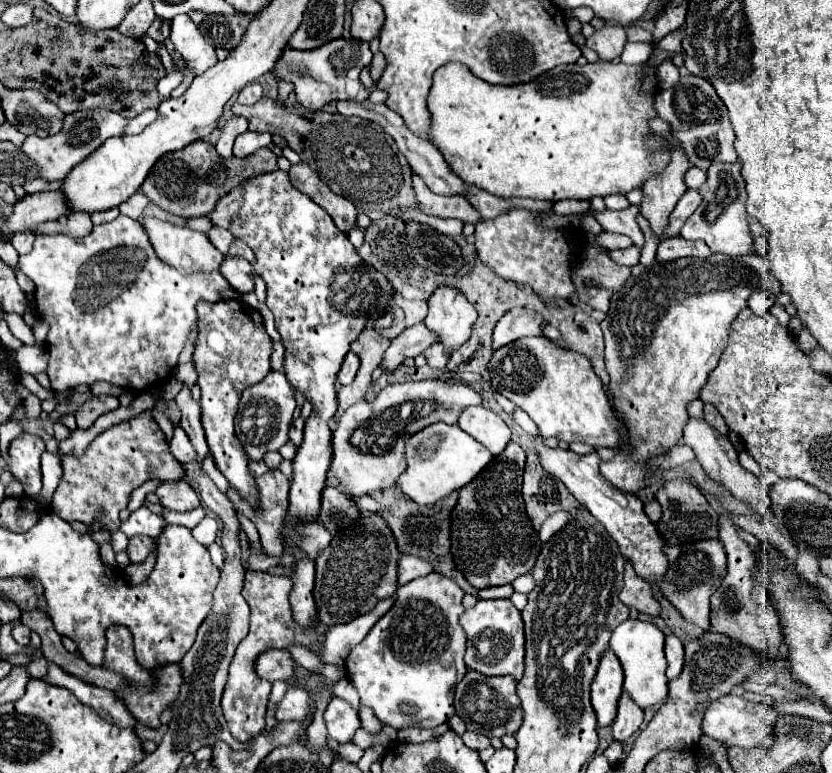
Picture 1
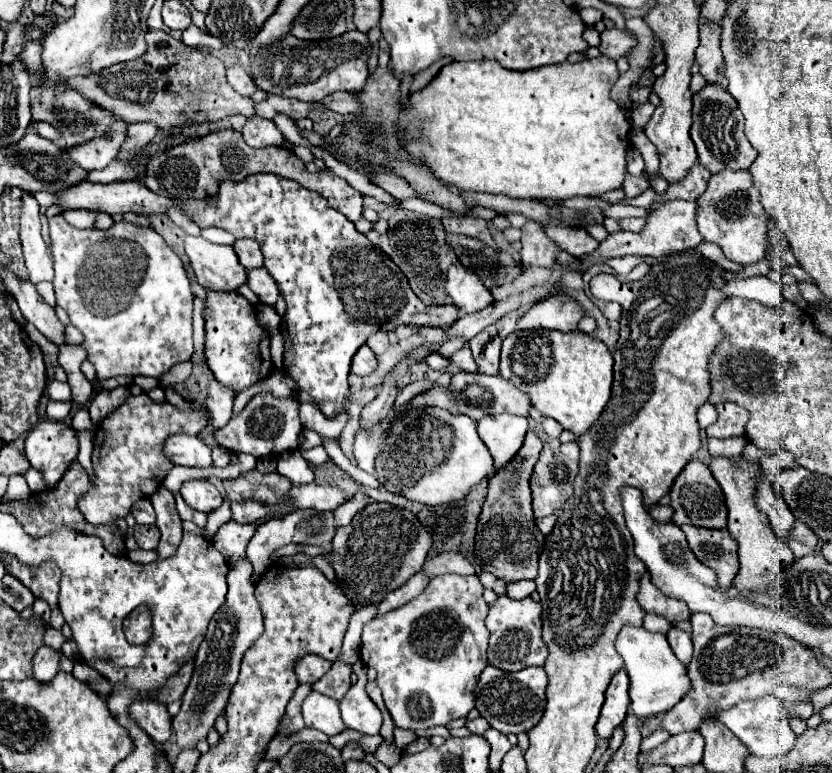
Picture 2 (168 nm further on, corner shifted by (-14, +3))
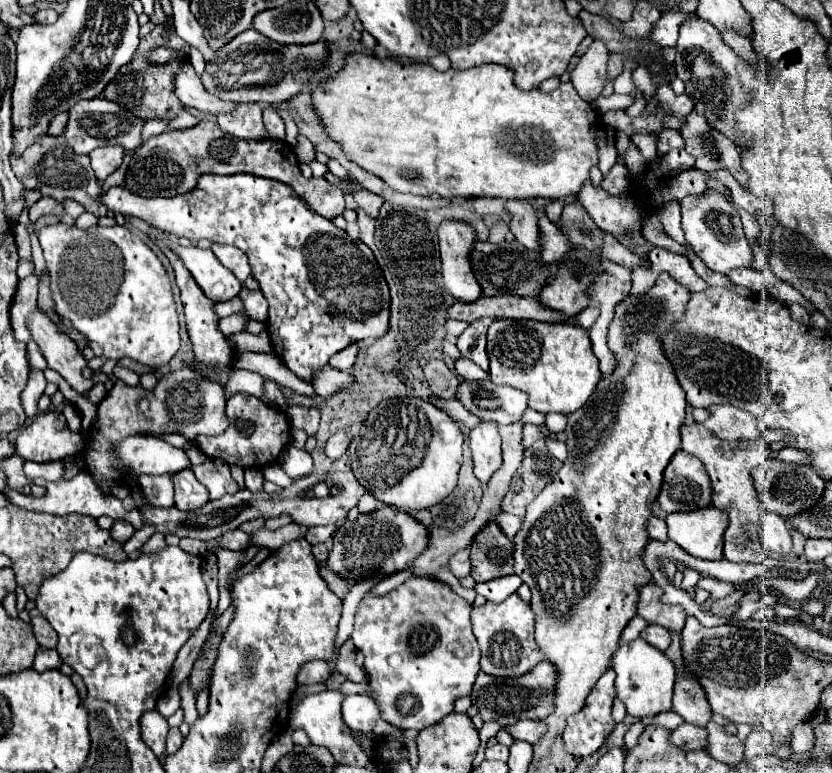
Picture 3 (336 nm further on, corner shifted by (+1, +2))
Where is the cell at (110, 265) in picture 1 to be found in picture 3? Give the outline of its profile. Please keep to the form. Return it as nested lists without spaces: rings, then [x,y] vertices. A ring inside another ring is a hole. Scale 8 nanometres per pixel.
[[[49,225],[39,231],[39,243],[51,275],[51,299],[59,317],[65,317],[91,343],[101,345],[103,359],[135,359],[147,367],[163,367],[179,349],[178,312],[169,283],[169,275],[157,255],[127,227],[77,229],[75,225]]]

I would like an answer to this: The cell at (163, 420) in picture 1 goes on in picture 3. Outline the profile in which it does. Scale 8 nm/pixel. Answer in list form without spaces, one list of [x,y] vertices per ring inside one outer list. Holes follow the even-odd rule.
[[[115,367],[115,369],[113,369],[113,375],[115,375],[117,379],[121,379],[121,381],[123,381],[125,385],[129,385],[129,387],[137,387],[137,385],[139,385],[139,375],[133,373],[131,369]]]

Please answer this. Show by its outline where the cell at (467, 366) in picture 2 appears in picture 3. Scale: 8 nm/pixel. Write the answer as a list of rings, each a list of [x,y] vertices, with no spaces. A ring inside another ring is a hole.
[[[457,359],[455,361],[455,373],[461,375],[465,381],[481,381],[481,379],[487,379],[487,373],[481,371],[477,365],[473,365],[473,361],[469,359]]]

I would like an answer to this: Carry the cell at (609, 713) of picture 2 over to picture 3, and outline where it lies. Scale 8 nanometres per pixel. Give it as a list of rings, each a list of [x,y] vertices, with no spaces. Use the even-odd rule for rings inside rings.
[[[609,669],[589,693],[589,701],[581,713],[569,717],[563,741],[569,753],[577,757],[587,757],[597,751],[605,737],[613,731],[615,721],[611,717],[611,705],[615,699],[615,673]]]

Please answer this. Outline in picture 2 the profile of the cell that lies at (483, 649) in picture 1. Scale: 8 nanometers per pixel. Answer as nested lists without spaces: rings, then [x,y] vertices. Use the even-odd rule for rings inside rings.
[[[500,596],[492,606],[486,618],[486,626],[490,630],[490,648],[488,648],[488,664],[506,672],[518,672],[530,666],[544,666],[548,648],[542,640],[542,606],[532,598],[510,600],[508,596]]]

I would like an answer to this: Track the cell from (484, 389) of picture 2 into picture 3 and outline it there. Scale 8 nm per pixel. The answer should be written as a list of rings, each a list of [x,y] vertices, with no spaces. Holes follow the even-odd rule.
[[[489,379],[459,383],[457,401],[461,401],[463,407],[481,421],[497,421],[501,425],[519,421],[527,409],[525,391],[493,385]]]

